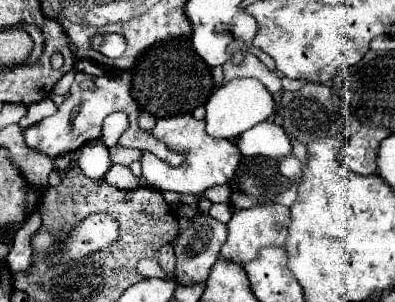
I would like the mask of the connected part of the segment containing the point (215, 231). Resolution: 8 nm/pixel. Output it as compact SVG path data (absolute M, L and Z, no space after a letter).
M199 213L191 225L179 231L175 241L177 283L191 285L205 281L209 269L219 259L227 237L227 225L207 213Z

